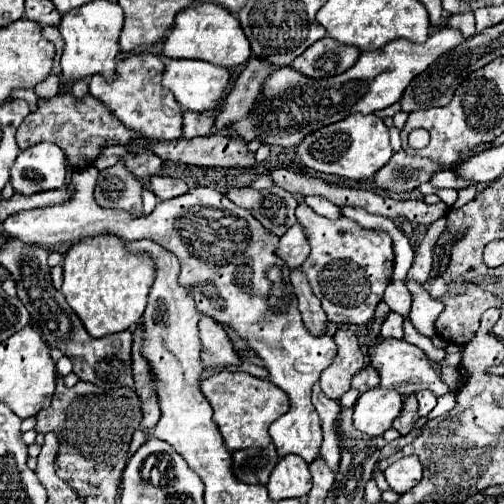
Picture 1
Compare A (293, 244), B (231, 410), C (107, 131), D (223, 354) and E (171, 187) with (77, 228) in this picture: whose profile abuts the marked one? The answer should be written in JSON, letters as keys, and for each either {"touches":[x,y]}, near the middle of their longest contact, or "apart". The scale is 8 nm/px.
{"A":{"touches":[282,257]},"B":{"touches":[285,412]},"C":{"touches":[84,168]},"D":{"touches":[215,321]},"E":{"touches":[176,196]}}

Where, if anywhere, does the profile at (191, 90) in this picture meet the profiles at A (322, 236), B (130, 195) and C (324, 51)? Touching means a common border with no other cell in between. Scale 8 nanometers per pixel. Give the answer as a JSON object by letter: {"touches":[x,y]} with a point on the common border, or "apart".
{"A":"apart","B":"apart","C":"apart"}

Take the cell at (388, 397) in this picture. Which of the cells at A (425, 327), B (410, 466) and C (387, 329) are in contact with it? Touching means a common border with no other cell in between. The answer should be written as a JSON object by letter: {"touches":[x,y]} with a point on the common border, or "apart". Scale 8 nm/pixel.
{"A":"apart","B":"apart","C":"apart"}

